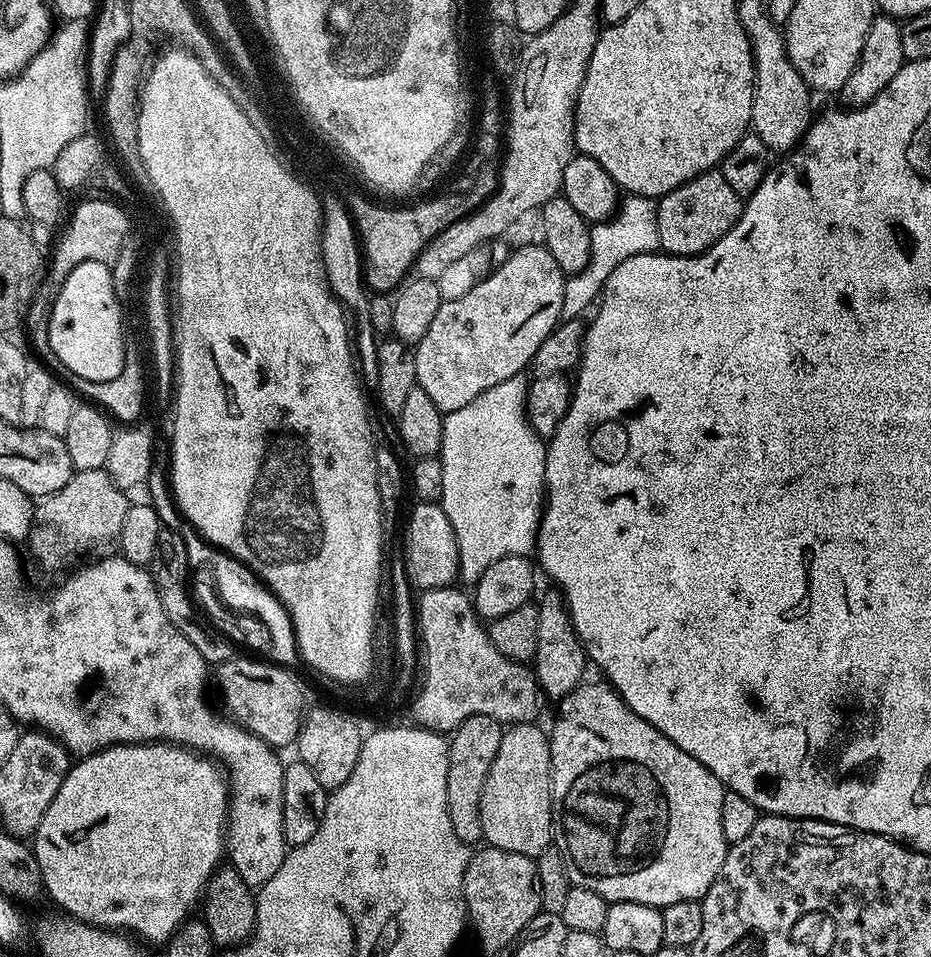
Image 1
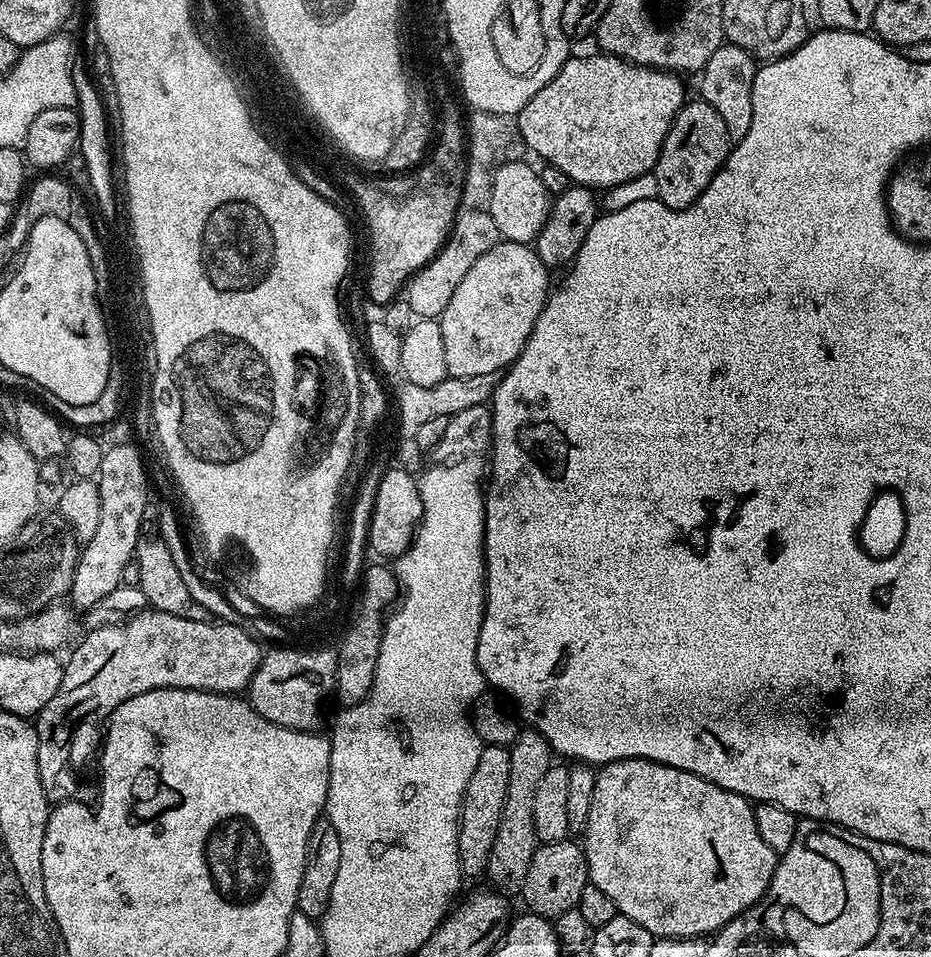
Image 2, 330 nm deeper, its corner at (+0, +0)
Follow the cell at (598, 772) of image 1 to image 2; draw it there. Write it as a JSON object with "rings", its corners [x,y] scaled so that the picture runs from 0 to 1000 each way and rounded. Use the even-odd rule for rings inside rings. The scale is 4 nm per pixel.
{"rings":[[[661,794],[648,799],[640,807],[638,832],[634,834],[632,862],[625,870],[627,896],[632,902],[632,918],[647,934],[660,943],[663,954],[681,963],[685,963],[702,980],[737,980],[738,978],[759,979],[768,976],[783,966],[788,959],[796,957],[802,949],[818,939],[821,931],[827,926],[829,914],[834,908],[836,892],[818,880],[818,871],[814,871],[814,859],[810,859],[810,843],[800,832],[788,830],[767,817],[753,811],[741,809],[737,805],[721,803],[701,794]]]}

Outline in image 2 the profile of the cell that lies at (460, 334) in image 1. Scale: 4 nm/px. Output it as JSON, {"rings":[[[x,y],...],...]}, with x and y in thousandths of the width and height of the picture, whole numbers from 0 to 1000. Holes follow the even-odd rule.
{"rings":[[[532,255],[492,295],[483,320],[470,331],[475,357],[479,362],[479,387],[482,393],[508,393],[540,390],[559,373],[584,318],[591,308],[591,282],[566,255]]]}

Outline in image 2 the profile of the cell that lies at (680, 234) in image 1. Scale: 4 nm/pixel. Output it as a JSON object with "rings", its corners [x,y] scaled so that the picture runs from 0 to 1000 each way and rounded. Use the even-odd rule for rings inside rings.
{"rings":[[[751,102],[740,103],[728,115],[725,125],[709,154],[702,182],[707,186],[705,208],[718,217],[739,217],[763,194],[767,182],[780,169],[784,147],[780,140],[780,127],[763,107]]]}

